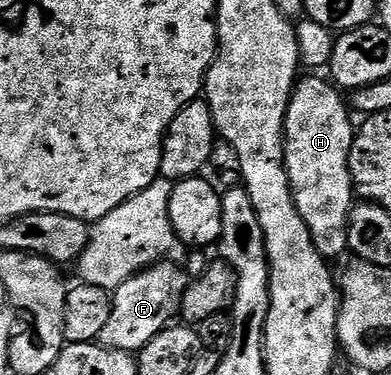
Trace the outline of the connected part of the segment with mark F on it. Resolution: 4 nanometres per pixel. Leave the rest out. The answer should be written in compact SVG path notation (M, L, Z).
M168 262L155 263L116 288L112 295L110 317L98 340L100 346L138 353L159 331L163 331L177 318L184 290L190 280L183 266L175 267Z

